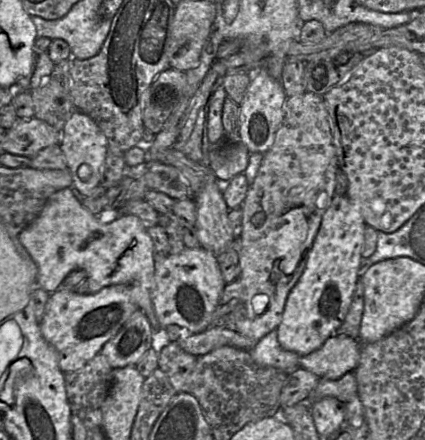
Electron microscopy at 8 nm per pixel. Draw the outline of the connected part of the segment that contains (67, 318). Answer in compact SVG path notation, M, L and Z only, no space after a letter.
M114 285L92 294L77 294L73 290L58 289L50 293L40 330L57 352L60 369L64 373L82 368L113 338L122 325L137 310L125 285Z

